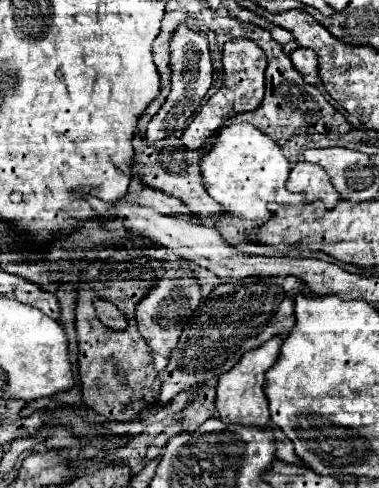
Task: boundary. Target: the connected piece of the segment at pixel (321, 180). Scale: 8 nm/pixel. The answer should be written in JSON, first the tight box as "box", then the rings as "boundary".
{"box":[287,161,339,207],"boundary":[[[297,161],[295,167],[291,169],[291,175],[287,179],[287,189],[289,191],[303,191],[305,201],[321,199],[325,207],[335,207],[339,201],[337,189],[333,187],[327,171],[309,161]]]}

